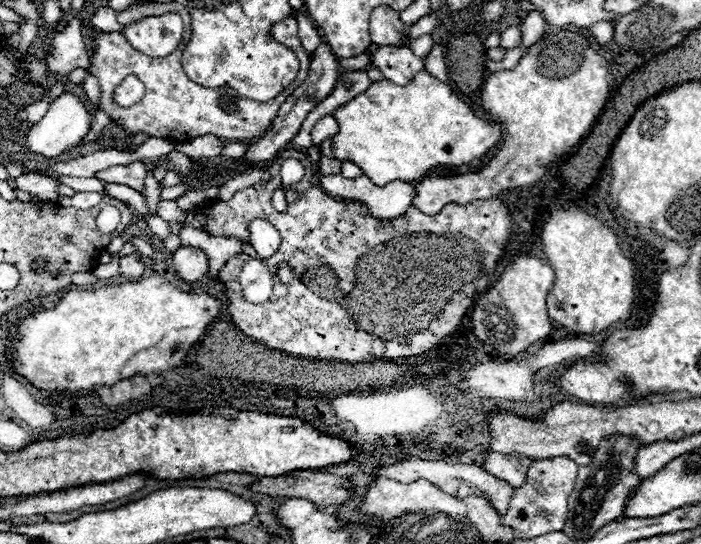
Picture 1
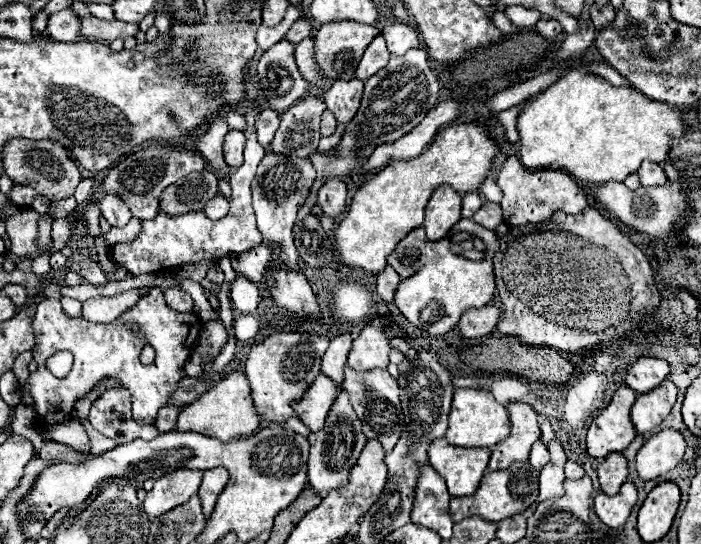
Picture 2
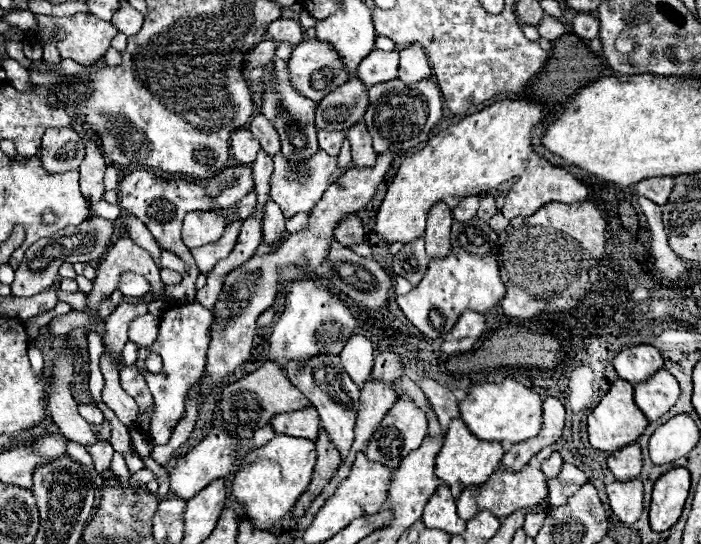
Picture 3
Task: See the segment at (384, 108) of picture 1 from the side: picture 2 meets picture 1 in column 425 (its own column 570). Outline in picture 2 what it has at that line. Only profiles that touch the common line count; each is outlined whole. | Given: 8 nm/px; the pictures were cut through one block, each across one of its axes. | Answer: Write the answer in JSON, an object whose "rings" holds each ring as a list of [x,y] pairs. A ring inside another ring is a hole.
{"rings":[[[570,70],[544,92],[530,96],[526,106],[518,114],[518,134],[520,134],[520,160],[526,168],[548,168],[564,170],[576,180],[586,180],[594,184],[606,184],[610,180],[624,182],[624,178],[636,172],[642,160],[662,162],[670,150],[670,138],[684,134],[684,122],[680,120],[680,110],[664,102],[656,102],[640,94],[630,86],[612,86],[600,76],[584,74],[582,70]]]}

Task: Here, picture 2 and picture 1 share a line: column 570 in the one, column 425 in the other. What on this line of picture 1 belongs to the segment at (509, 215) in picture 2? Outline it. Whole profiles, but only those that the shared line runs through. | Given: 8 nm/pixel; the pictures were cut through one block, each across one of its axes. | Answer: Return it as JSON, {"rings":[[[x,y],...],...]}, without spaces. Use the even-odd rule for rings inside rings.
{"rings":[[[562,30],[558,34],[542,36],[534,46],[528,48],[528,52],[518,62],[516,68],[492,72],[480,88],[482,106],[488,110],[488,114],[492,118],[496,118],[504,126],[504,138],[498,144],[496,156],[478,172],[446,176],[446,178],[444,176],[422,178],[416,186],[414,206],[424,214],[434,216],[448,202],[470,204],[474,200],[486,200],[490,196],[496,196],[502,190],[526,186],[526,184],[540,180],[546,174],[548,166],[556,158],[560,158],[568,148],[576,146],[590,132],[590,126],[594,126],[594,122],[600,116],[600,112],[604,110],[604,104],[606,104],[608,94],[610,94],[608,74],[610,74],[608,62],[604,60],[604,56],[598,50],[594,50],[590,46],[586,36],[572,32],[572,30]]]}

